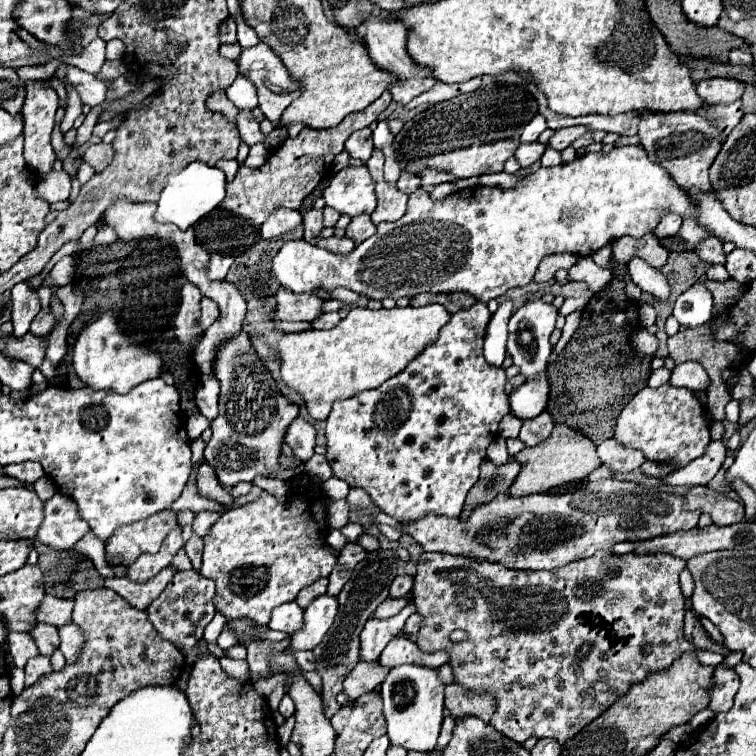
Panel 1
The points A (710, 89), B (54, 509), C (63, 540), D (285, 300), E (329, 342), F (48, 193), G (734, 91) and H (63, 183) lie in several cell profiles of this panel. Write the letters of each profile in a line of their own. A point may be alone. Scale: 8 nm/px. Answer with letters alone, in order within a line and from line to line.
A G
B C
D
E
F H

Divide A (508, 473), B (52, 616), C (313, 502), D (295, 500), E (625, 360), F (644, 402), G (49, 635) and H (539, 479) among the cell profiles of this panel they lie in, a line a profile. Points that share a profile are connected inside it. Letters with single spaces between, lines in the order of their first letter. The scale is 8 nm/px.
A
B
C D
E
F
G
H

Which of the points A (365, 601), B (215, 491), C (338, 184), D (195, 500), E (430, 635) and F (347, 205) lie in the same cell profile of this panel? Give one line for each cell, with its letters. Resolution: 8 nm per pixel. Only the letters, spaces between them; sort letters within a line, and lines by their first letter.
A
B
C F
D
E

